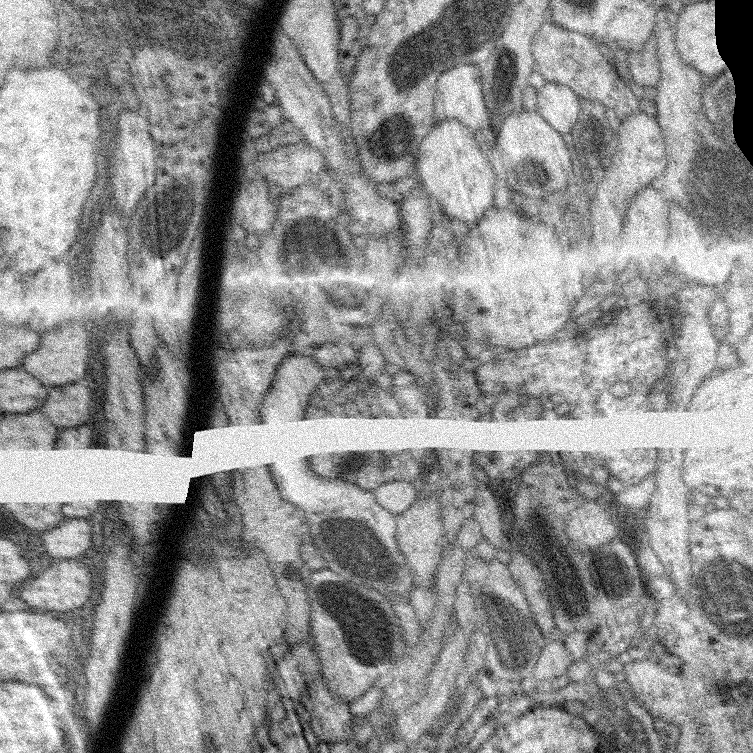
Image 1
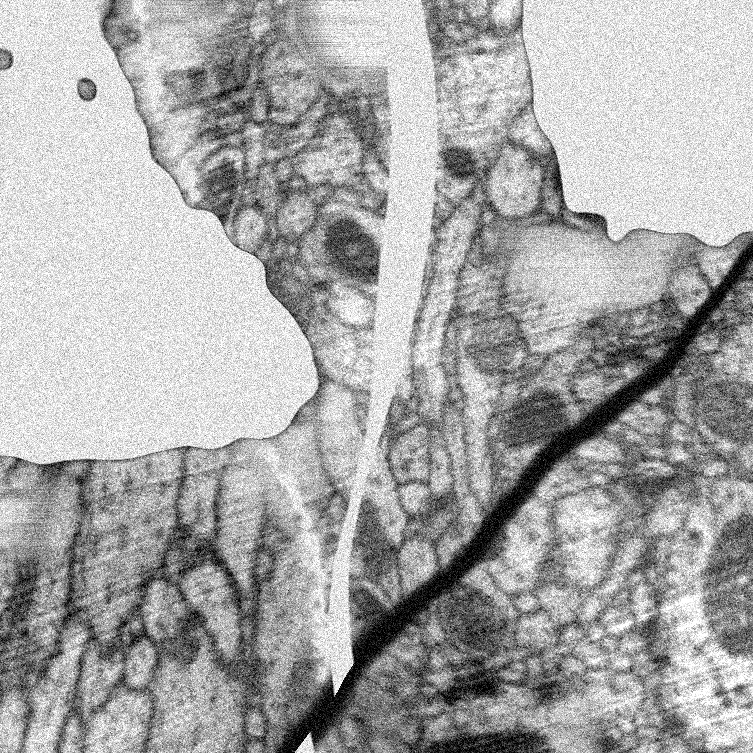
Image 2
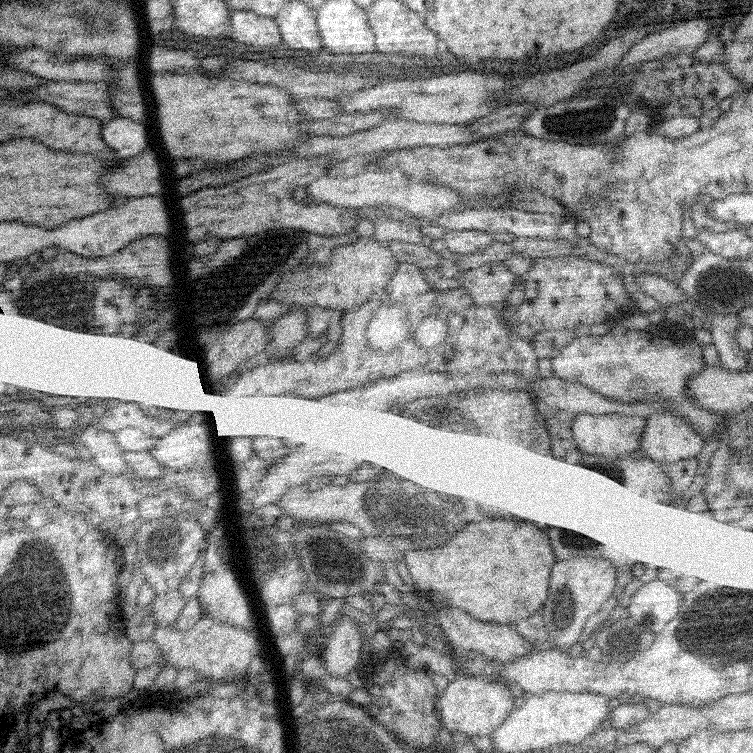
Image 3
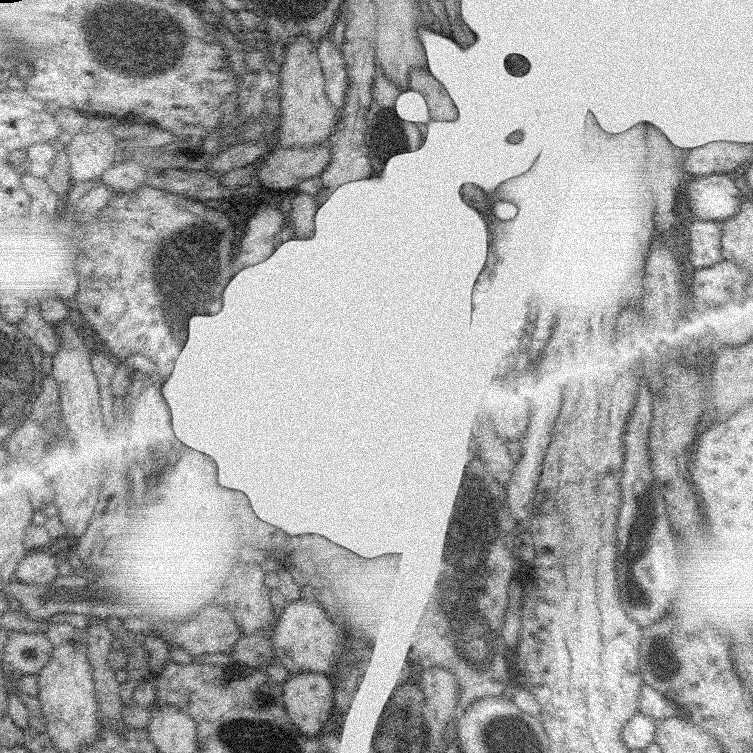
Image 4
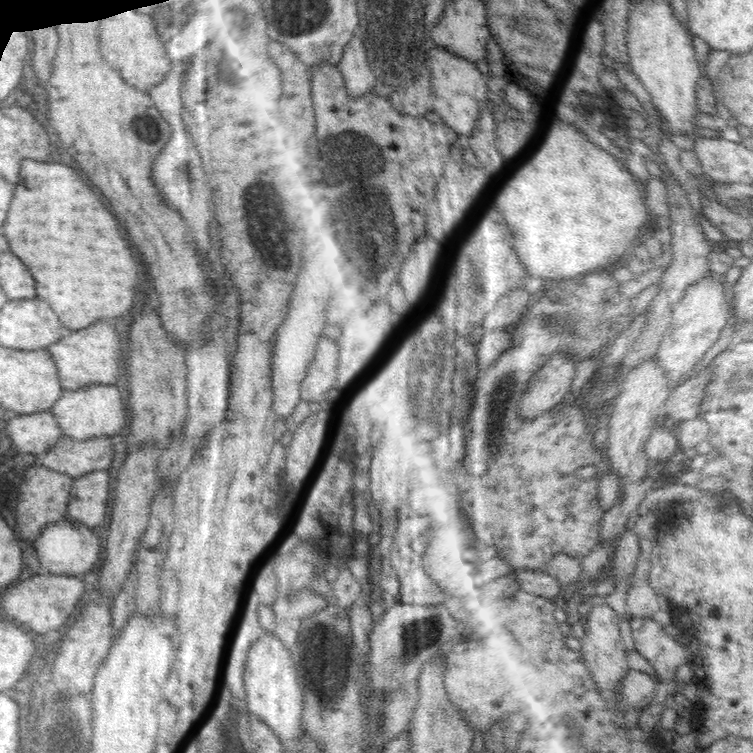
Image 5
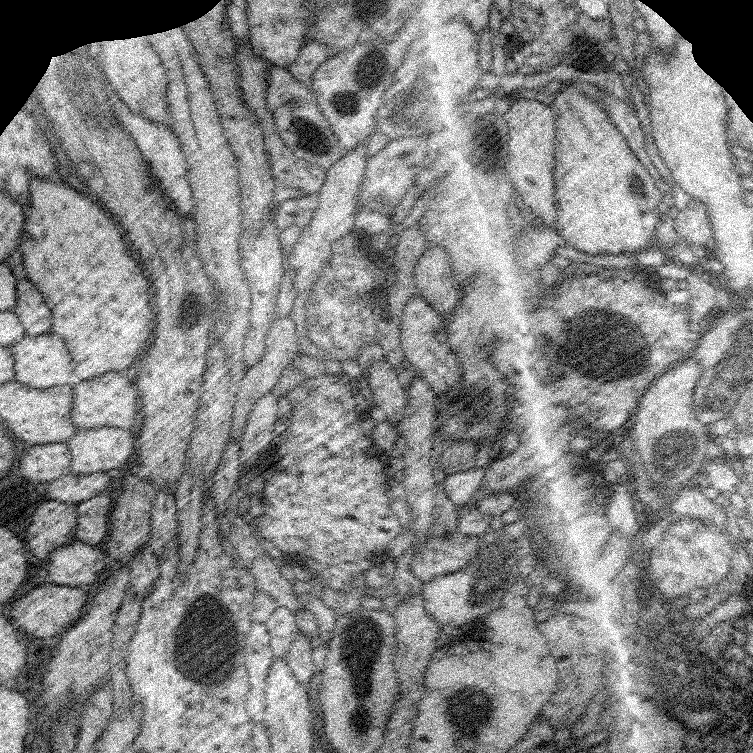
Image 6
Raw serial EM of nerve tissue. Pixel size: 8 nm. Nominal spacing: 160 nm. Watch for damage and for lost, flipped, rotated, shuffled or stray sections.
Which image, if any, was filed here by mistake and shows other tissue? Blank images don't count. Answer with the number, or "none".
none

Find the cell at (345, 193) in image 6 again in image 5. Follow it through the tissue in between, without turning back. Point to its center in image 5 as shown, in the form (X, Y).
(355, 69)

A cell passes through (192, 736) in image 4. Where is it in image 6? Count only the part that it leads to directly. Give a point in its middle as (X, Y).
(593, 0)

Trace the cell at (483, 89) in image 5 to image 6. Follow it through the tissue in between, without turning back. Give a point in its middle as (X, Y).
(454, 48)

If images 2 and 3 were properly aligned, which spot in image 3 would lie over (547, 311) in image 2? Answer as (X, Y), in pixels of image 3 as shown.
(451, 558)

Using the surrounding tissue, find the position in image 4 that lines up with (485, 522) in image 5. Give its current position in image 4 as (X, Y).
(202, 241)

